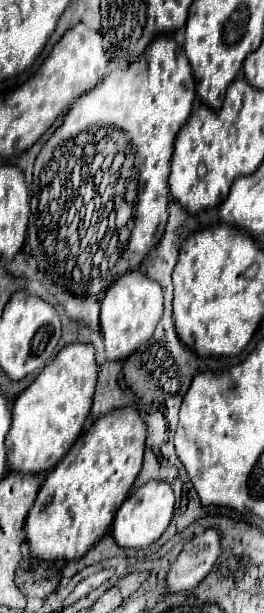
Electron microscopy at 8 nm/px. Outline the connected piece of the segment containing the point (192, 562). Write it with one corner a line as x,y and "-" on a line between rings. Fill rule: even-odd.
207,529
203,535
191,539
167,575
169,593
187,591
197,587
203,577
213,569
221,555
221,533
217,529

